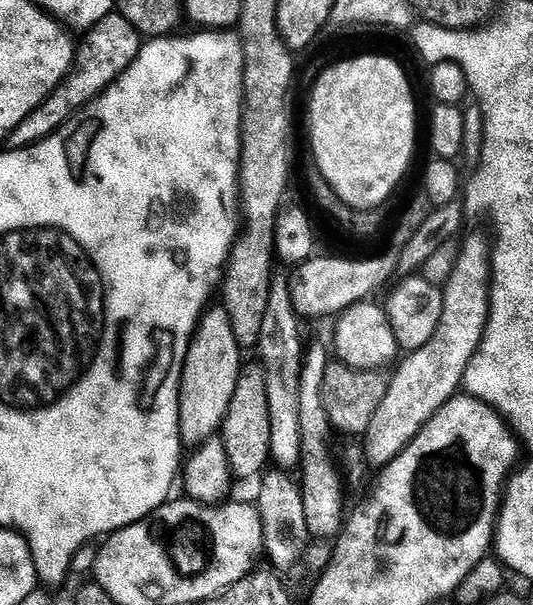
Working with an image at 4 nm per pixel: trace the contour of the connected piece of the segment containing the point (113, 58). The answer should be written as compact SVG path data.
M113 15L111 19L107 21L107 23L109 22L108 25L103 25L102 33L98 39L91 43L92 68L77 67L75 71L69 75L68 79L65 80L44 103L38 105L37 108L8 135L6 144L9 149L19 150L22 148L31 148L32 145L38 143L39 140L45 140L47 136L52 136L55 132L61 131L69 121L79 117L80 113L83 112L93 100L97 100L97 98L115 82L117 76L122 75L123 72L140 57L142 39L140 40L139 30L136 29L126 17L115 16L116 15Z

